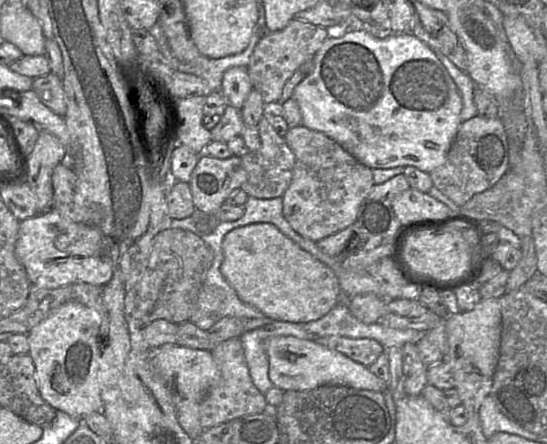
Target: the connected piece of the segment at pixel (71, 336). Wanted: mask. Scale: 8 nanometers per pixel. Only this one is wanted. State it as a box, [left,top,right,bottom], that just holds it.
[27,301,103,421]

